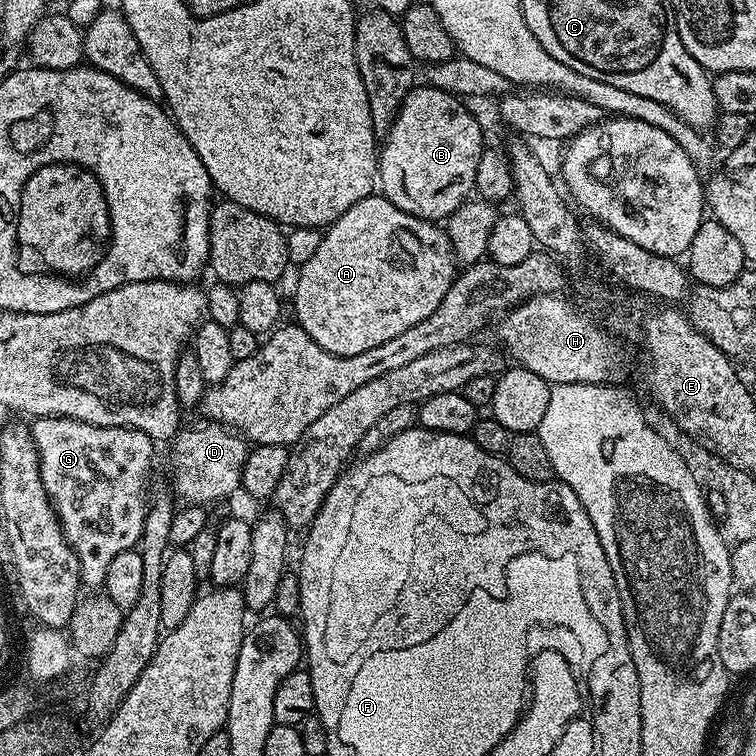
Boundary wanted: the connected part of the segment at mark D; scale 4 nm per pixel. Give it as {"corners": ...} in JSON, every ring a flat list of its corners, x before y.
{"corners":[[203,423,197,428,185,427,177,431,171,441,173,488,171,491,184,504,212,506,215,500,224,500,227,496,241,491,242,466,246,466,250,444,243,436,223,424]]}

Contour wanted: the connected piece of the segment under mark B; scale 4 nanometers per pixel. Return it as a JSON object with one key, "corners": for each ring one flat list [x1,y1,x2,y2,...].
{"corners":[[431,86,413,87,396,115,396,121,388,135,383,137,382,147,378,152,378,188,389,200,398,206,398,210,406,210,406,214,414,214,423,220,433,222,447,221,458,206,473,195,478,174,478,158,486,147,484,132,480,124,468,113,468,108,459,96,451,96]]}

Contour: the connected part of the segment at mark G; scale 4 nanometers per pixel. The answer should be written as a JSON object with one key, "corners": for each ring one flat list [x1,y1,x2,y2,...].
{"corners":[[42,416,31,425,32,440,40,455,40,473,46,494,56,508,56,517,68,539,68,545,80,563,81,585,96,590,103,585,110,562,126,550,136,548,144,529,144,479,152,468,154,441,136,428,99,428,65,416]]}

